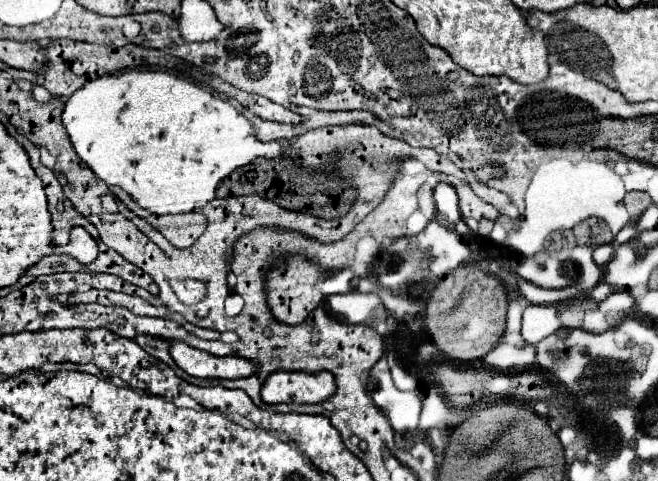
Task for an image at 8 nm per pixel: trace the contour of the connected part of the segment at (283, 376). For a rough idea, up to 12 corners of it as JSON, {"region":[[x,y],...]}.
{"region":[[272,372],[262,402],[320,404],[336,390],[330,372]]}

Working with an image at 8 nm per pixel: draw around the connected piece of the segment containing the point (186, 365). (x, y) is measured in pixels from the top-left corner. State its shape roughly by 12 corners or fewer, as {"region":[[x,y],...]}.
{"region":[[184,342],[170,356],[196,378],[246,378],[256,364],[212,356]]}

